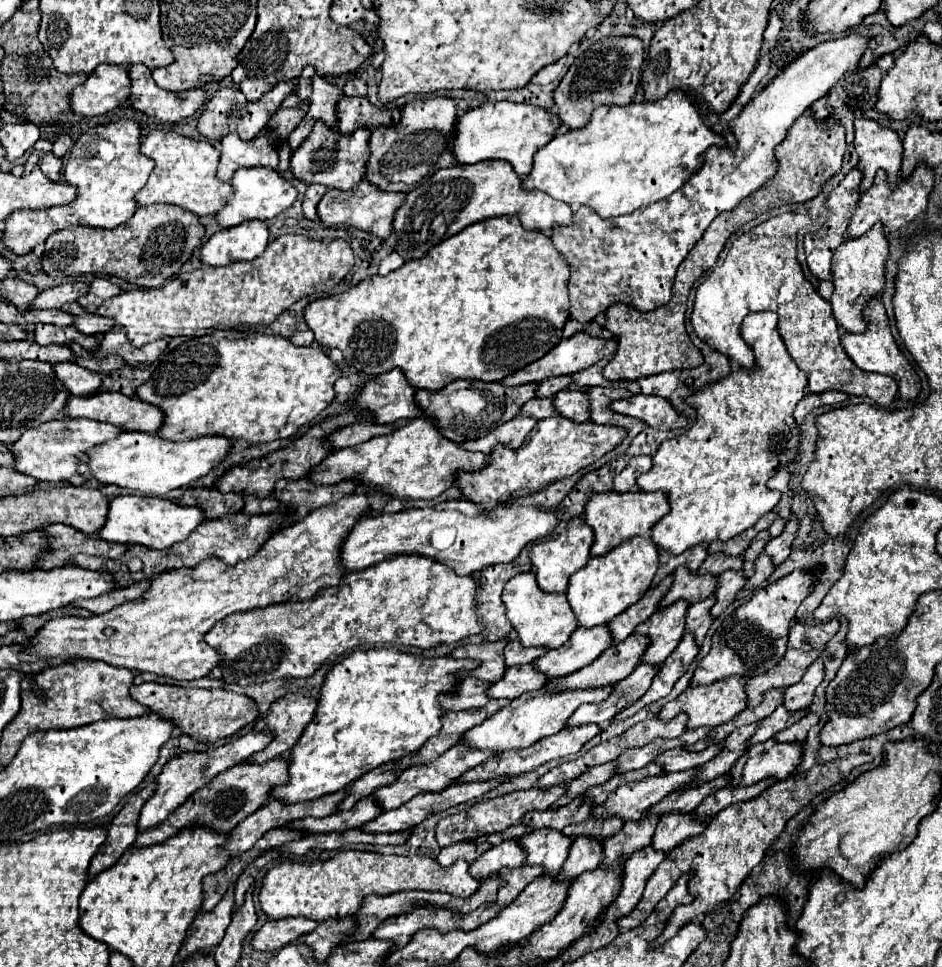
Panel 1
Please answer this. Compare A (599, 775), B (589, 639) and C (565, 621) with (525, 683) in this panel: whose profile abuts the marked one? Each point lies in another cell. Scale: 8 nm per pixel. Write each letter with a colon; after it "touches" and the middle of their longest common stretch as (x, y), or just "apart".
A: apart
B: touches (539, 671)
C: apart

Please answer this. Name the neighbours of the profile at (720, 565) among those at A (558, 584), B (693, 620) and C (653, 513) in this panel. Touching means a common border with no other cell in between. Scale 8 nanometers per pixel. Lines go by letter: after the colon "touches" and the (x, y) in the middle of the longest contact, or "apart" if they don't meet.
A: apart
B: apart
C: apart

